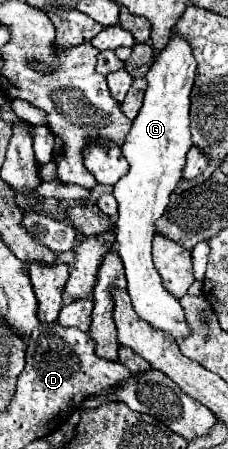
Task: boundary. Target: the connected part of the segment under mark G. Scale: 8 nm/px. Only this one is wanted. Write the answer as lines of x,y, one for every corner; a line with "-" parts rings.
171,36
169,44
165,50
161,50
155,56
155,62
151,66
151,70
147,72
147,92
145,92
145,100
143,106
137,114
137,118
133,120
133,126
125,138
125,144
121,146
123,156
129,162
129,172
113,186
113,196
117,200
117,222
115,222
115,234
117,234
117,252
121,256
121,260
125,262
125,274
127,274
127,292
131,296
133,308
135,312
147,320
149,324
153,324
153,328
163,330
171,340
179,340
181,336
189,336
189,328
185,322
185,314
183,308
179,304
177,298
173,298
161,284
161,276
153,266
151,260
151,240
155,234
155,222
161,218
161,214
165,212
167,204
169,204
169,196
175,190
177,182
183,176
183,168
185,168
185,156
189,152
189,148
193,146
191,142
191,132
189,132
189,94
193,88
193,80
195,80
195,58
191,54
189,44
185,42
185,38
179,36

